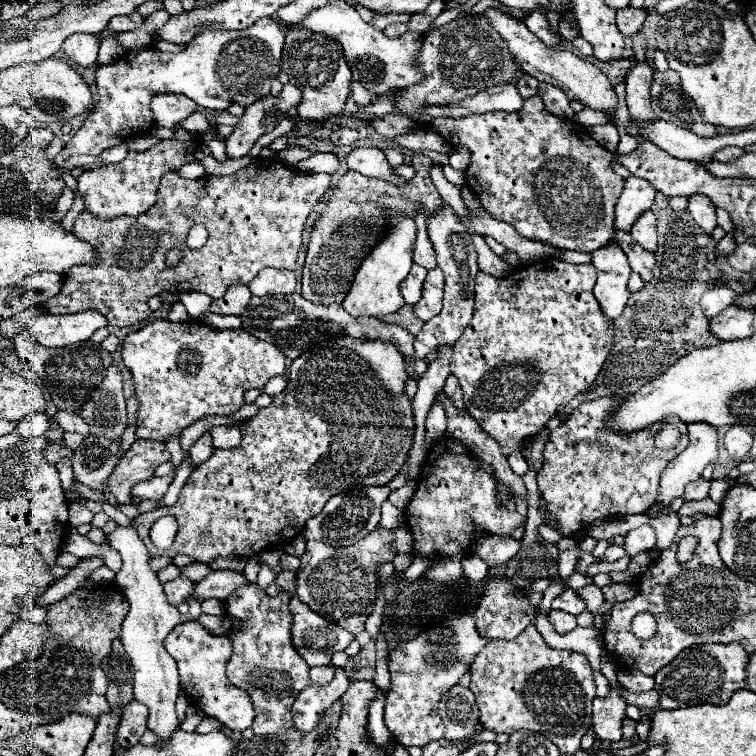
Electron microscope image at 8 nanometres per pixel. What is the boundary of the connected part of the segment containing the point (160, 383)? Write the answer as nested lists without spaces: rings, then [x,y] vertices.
[[[157,318],[143,326],[141,330],[131,332],[121,346],[123,364],[133,374],[135,398],[139,402],[137,410],[137,438],[143,440],[167,440],[169,436],[179,436],[183,428],[207,414],[229,416],[239,410],[243,404],[243,392],[249,388],[263,388],[269,378],[285,374],[285,356],[273,344],[267,344],[247,330],[213,330],[205,324],[199,326],[199,332],[191,332],[193,324],[189,322],[171,322]]]

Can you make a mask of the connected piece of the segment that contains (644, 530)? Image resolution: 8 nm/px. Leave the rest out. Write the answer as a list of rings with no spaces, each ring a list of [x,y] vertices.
[[[639,526],[635,530],[631,530],[625,536],[625,544],[623,544],[625,552],[629,558],[633,558],[635,554],[643,552],[643,550],[651,550],[655,548],[655,532],[651,530],[651,526]]]

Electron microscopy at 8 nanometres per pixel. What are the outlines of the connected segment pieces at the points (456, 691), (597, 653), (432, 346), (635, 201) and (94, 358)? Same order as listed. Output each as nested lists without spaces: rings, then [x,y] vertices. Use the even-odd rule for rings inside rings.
[[[453,686],[439,702],[439,714],[445,722],[447,740],[463,740],[475,732],[479,724],[479,708],[469,688]]]
[[[537,610],[535,616],[535,628],[539,630],[539,634],[543,636],[543,640],[551,646],[551,648],[565,648],[565,650],[577,650],[581,654],[587,656],[587,660],[591,662],[591,668],[595,672],[595,684],[597,684],[597,696],[607,696],[609,692],[609,682],[601,672],[601,654],[603,654],[603,638],[601,632],[597,628],[581,628],[577,626],[571,634],[557,634],[547,616],[543,616]]]
[[[443,204],[435,212],[431,212],[427,220],[427,228],[429,228],[429,238],[437,254],[437,264],[445,274],[445,292],[443,292],[443,310],[433,320],[425,322],[421,332],[415,336],[417,360],[427,360],[441,346],[453,346],[461,338],[463,330],[467,328],[473,316],[473,284],[475,284],[475,274],[479,270],[477,250],[473,246],[473,240],[449,204]]]
[[[633,176],[627,178],[625,190],[619,196],[615,208],[615,230],[629,234],[635,220],[653,206],[653,200],[655,200],[655,188],[647,184],[647,180],[633,178]]]
[[[23,330],[13,338],[13,344],[23,366],[33,370],[43,380],[43,388],[49,392],[53,404],[69,414],[79,414],[79,408],[83,408],[83,404],[91,398],[91,392],[99,386],[99,382],[103,382],[105,372],[113,362],[111,354],[101,348],[101,344],[91,340],[67,348],[45,348],[37,340],[31,340],[31,334]]]

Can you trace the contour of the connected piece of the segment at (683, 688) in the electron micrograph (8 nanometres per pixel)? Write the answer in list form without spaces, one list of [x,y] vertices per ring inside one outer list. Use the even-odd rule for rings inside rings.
[[[703,644],[699,648],[687,648],[681,652],[671,664],[661,668],[655,674],[655,690],[659,692],[659,706],[661,708],[683,708],[695,704],[727,704],[735,690],[747,688],[747,668],[749,656],[739,648],[739,644]]]

